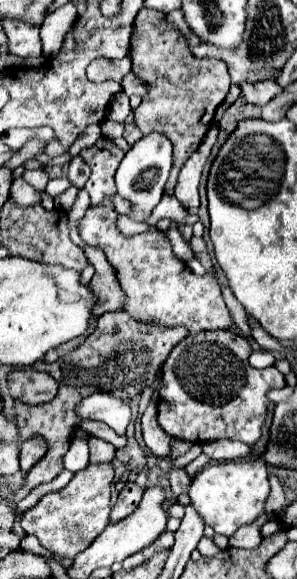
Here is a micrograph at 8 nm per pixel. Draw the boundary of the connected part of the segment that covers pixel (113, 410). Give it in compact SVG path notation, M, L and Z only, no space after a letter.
M96 392L84 398L78 404L76 414L80 418L106 422L112 430L116 430L116 434L124 434L128 426L126 422L130 422L132 418L132 410L124 400L118 400L112 394L104 394L104 392Z

